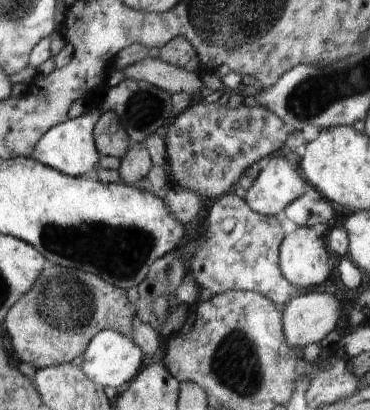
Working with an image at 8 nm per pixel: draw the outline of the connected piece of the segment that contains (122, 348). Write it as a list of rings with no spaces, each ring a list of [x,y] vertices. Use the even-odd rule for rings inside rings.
[[[111,329],[97,333],[89,341],[89,347],[84,352],[83,363],[80,365],[83,373],[93,383],[103,385],[103,387],[113,387],[113,389],[117,389],[117,387],[121,387],[121,385],[125,385],[125,383],[129,383],[129,381],[133,381],[134,377],[137,377],[143,361],[143,355],[145,355],[132,337],[121,335],[121,333]]]

